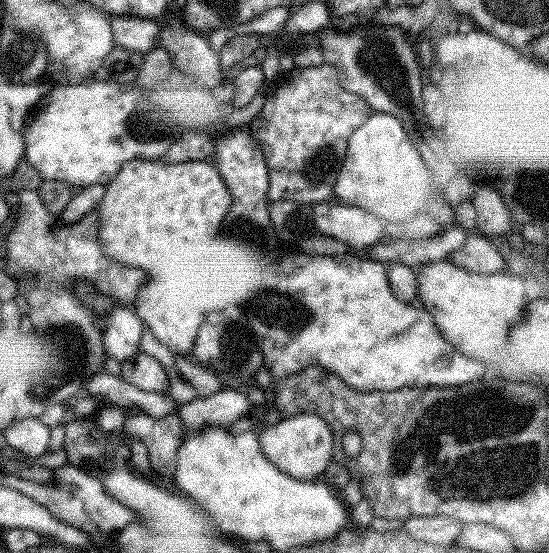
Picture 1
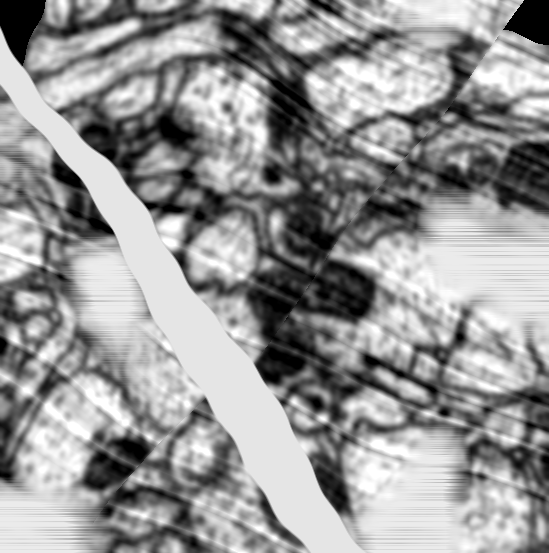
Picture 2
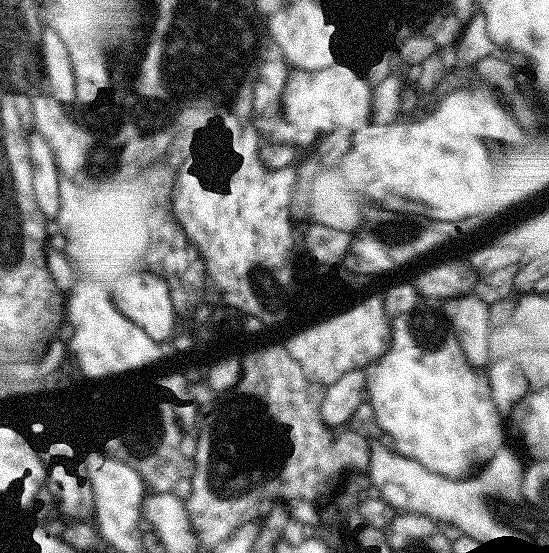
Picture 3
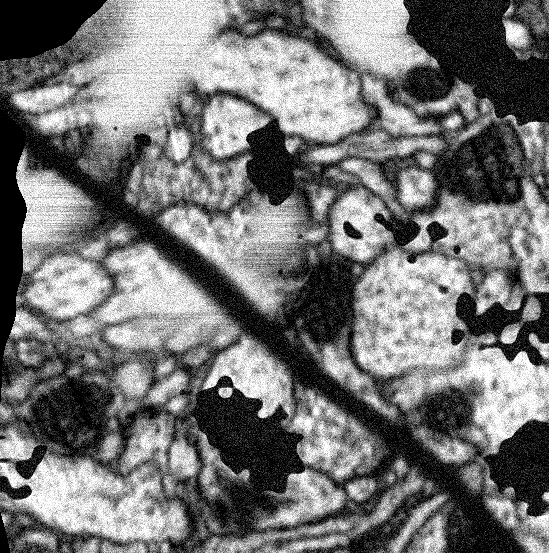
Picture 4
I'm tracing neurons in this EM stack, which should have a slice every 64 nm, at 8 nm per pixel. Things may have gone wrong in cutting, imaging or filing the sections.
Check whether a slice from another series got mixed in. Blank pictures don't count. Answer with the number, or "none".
none

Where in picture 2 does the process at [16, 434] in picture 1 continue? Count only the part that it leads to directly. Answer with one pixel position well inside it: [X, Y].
[133, 96]

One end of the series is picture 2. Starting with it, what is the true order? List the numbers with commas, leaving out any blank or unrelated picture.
2, 1, 4, 3

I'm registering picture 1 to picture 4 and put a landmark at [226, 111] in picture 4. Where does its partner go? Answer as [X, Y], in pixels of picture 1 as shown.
[298, 465]

